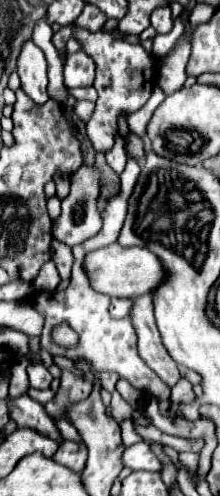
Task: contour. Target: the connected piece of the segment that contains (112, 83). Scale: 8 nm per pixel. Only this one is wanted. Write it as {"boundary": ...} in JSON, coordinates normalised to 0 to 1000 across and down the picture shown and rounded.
{"boundary":[[[336,56],[327,77],[345,77],[364,85],[373,101],[436,129],[427,177],[445,185],[445,202],[436,202],[436,218],[427,218],[409,242],[391,246],[391,270],[400,270],[418,294],[445,306],[482,310],[491,302],[509,302],[518,282],[555,278],[573,310],[600,315],[636,331],[664,315],[655,278],[636,278],[609,266],[582,266],[573,274],[555,274],[536,262],[536,238],[555,230],[582,234],[582,230],[636,222],[673,206],[691,177],[700,177],[700,165],[709,165],[709,153],[718,153],[700,113],[664,109],[636,89],[591,89],[591,85],[564,85],[564,81],[509,73],[509,69],[473,69],[473,65],[409,65],[382,56]]]}

